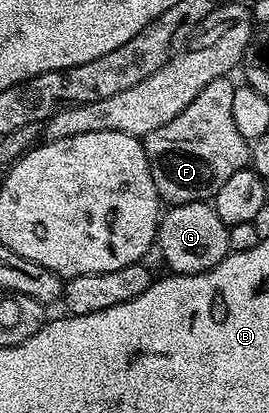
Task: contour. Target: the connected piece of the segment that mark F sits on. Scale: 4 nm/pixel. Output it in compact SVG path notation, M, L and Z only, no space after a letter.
M229 76L216 79L172 119L172 123L164 123L164 127L156 127L144 138L146 146L146 158L148 167L152 171L152 183L156 183L156 191L163 202L170 205L183 205L193 201L210 201L228 183L236 171L247 168L250 164L250 142L240 135L240 130L236 128L236 123L232 119L232 95L234 94L235 82L230 82Z

